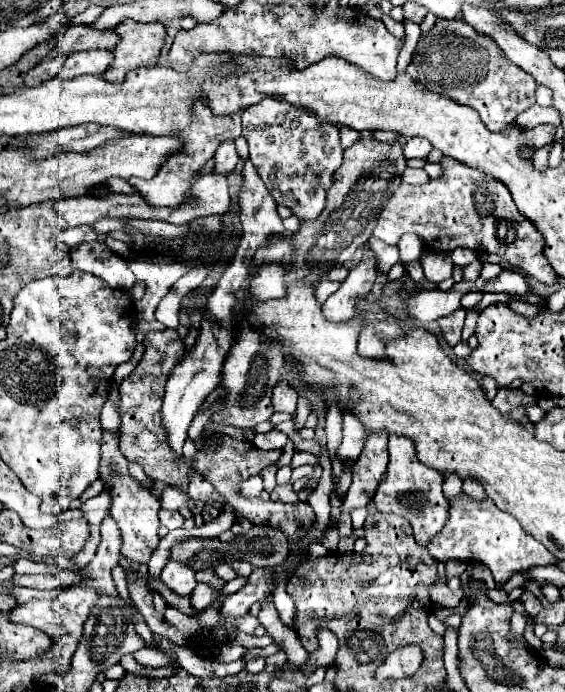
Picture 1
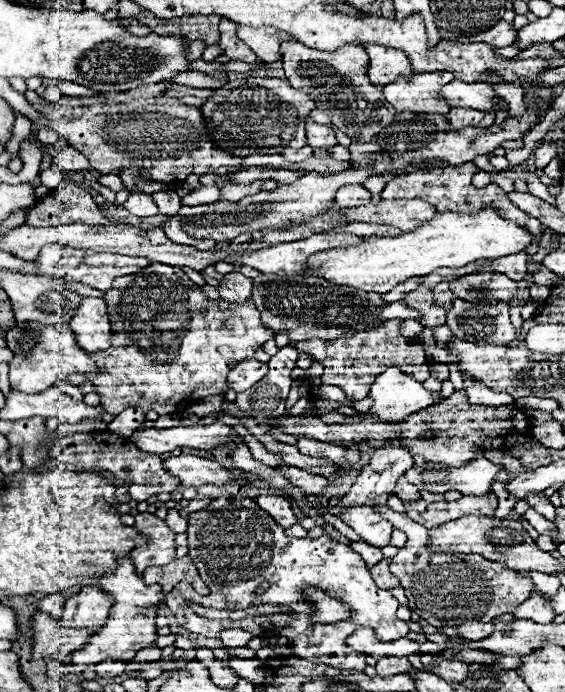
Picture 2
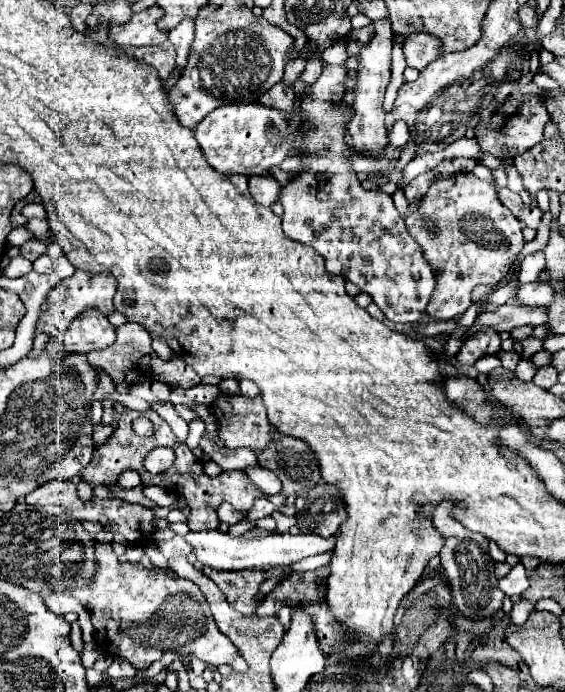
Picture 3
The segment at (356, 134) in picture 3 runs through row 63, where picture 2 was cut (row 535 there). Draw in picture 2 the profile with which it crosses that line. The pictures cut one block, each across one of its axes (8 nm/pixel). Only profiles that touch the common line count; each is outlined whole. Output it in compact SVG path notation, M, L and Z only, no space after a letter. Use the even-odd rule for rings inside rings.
M352 506L342 514L342 522L346 522L364 542L384 548L390 544L392 524L384 520L380 514L372 512L368 506Z

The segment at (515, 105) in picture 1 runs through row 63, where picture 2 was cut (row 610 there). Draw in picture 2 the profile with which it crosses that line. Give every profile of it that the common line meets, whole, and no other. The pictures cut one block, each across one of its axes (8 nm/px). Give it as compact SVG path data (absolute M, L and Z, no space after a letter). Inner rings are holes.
M372 506L374 512L384 516L394 528L406 532L408 542L392 558L390 572L400 580L406 590L408 606L418 612L428 624L436 628L460 626L468 620L494 620L500 614L512 612L516 604L532 596L532 580L516 576L516 570L504 568L504 564L490 562L480 554L458 554L458 552L430 552L430 530L394 512L388 506Z

